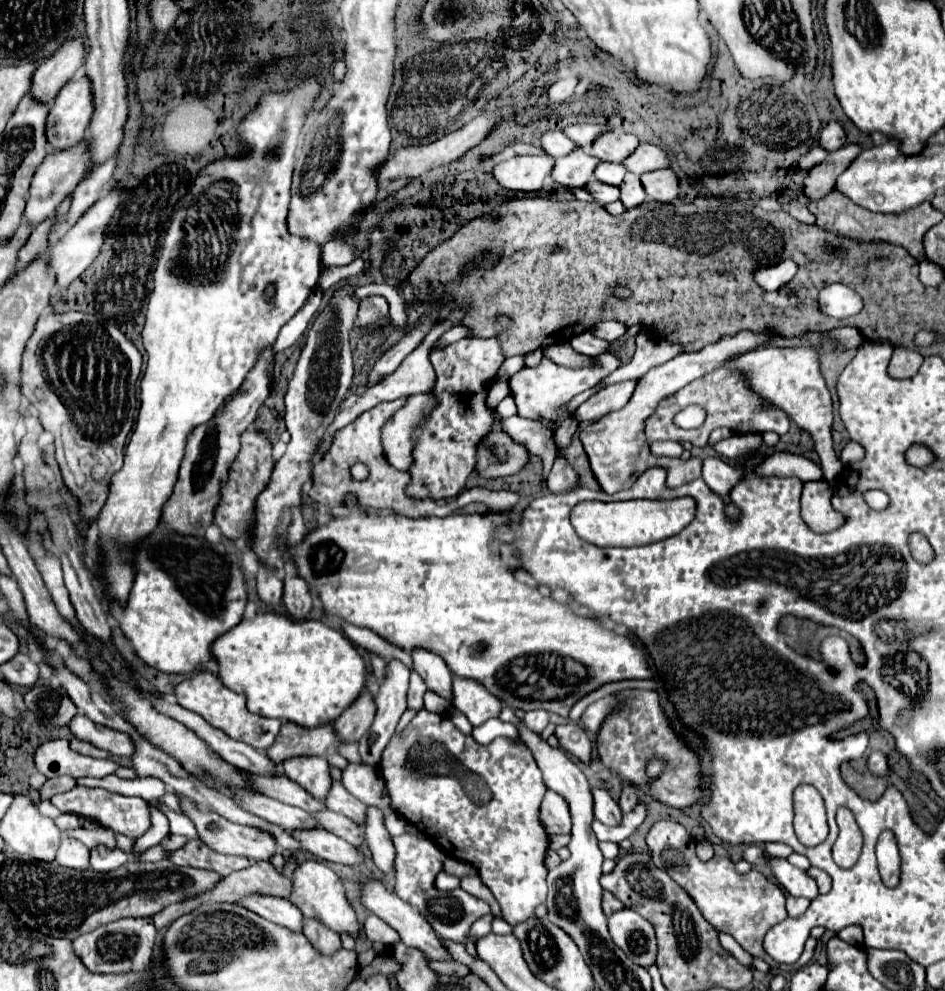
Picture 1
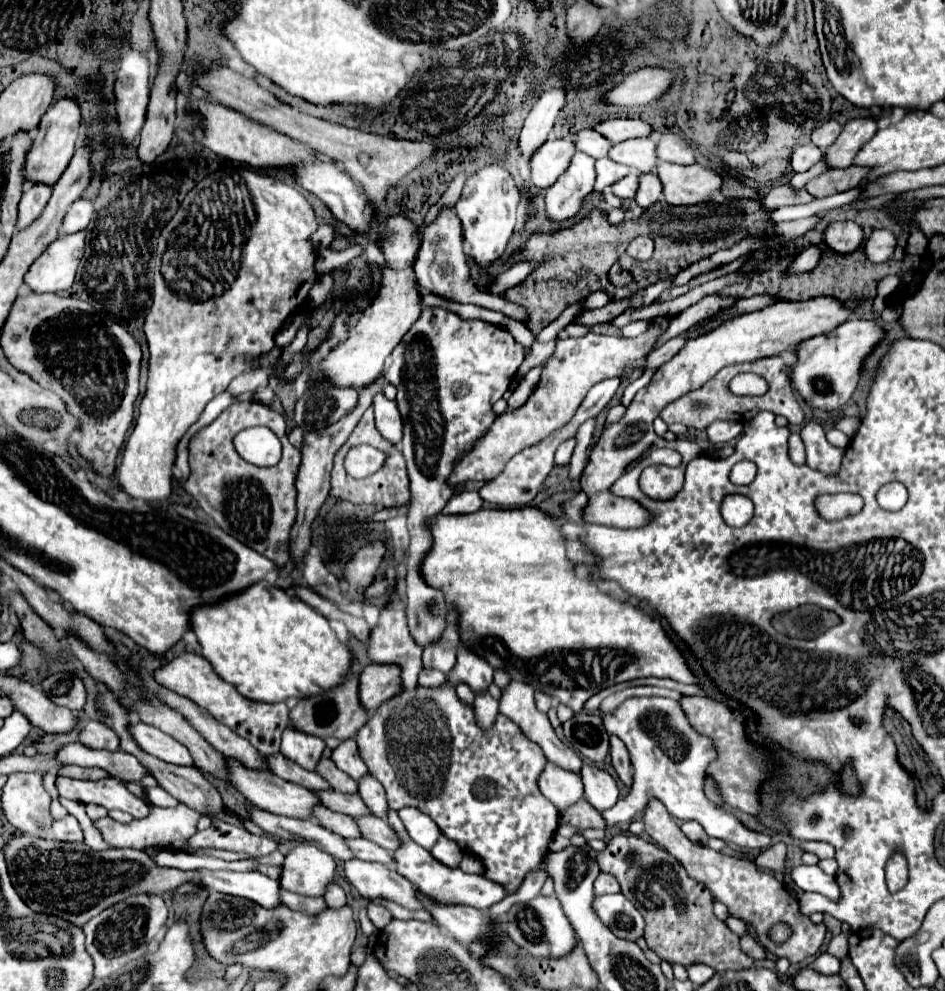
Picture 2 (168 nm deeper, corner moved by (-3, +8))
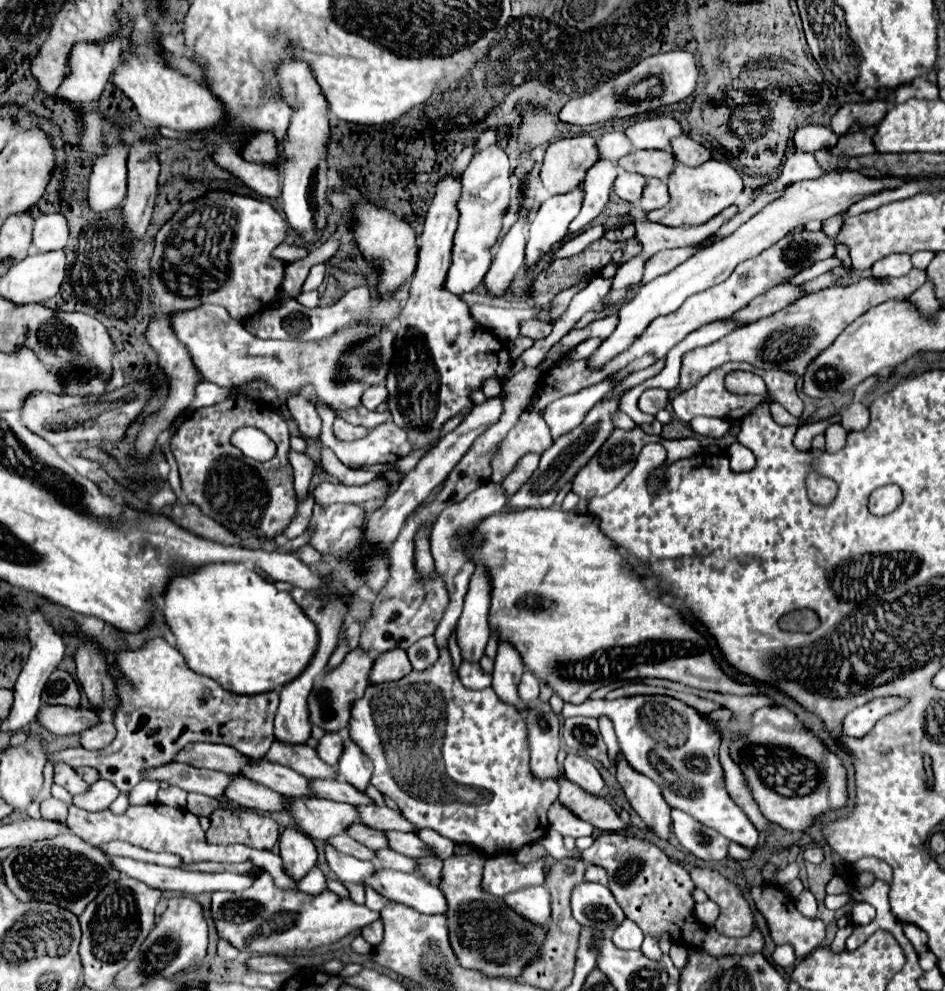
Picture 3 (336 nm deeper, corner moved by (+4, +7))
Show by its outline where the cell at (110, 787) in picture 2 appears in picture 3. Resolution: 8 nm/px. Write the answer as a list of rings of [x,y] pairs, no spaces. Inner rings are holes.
[[[58,763],[56,765],[56,775],[54,775],[54,783],[66,787],[72,795],[84,793],[88,789],[88,785],[76,775],[76,771],[72,767],[68,767],[66,763]]]

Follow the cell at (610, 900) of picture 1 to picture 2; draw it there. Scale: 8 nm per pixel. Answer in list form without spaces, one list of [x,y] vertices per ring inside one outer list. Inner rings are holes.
[[[601,872],[599,878],[595,880],[595,894],[599,896],[599,894],[617,894],[617,892],[621,892],[619,882],[611,874]]]

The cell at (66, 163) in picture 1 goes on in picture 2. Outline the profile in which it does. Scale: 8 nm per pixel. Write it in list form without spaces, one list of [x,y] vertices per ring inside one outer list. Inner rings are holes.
[[[29,186],[19,202],[17,228],[19,230],[27,228],[35,218],[39,218],[39,214],[47,206],[49,198],[51,198],[51,186]]]

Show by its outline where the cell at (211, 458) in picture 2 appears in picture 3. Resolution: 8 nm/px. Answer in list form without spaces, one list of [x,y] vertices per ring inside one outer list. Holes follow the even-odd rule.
[[[232,393],[216,405],[196,409],[172,437],[172,453],[178,461],[184,495],[190,503],[198,505],[204,515],[222,523],[242,539],[278,537],[296,513],[288,439],[286,421],[266,403],[244,393]],[[248,425],[264,431],[276,443],[274,459],[264,463],[248,459],[230,443],[232,433]]]

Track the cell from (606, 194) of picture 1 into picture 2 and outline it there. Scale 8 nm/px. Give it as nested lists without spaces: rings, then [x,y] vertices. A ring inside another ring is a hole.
[[[629,172],[625,178],[621,178],[619,182],[615,182],[611,186],[613,194],[619,196],[619,198],[635,198],[635,192],[637,192],[637,176],[639,172]]]

